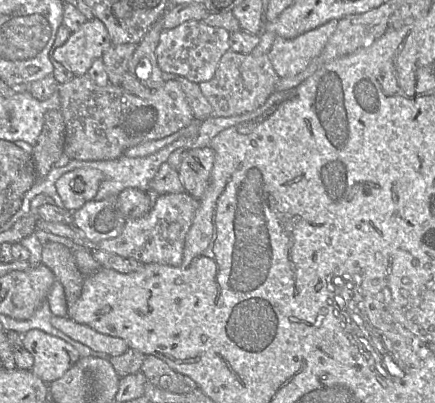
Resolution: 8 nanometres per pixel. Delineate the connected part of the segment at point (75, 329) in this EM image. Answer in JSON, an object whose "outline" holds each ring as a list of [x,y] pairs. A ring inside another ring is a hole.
{"outline":[[[53,315],[50,323],[73,340],[82,343],[94,351],[105,353],[109,357],[119,356],[129,348],[124,340],[100,334],[83,324],[74,322],[69,317]]]}

